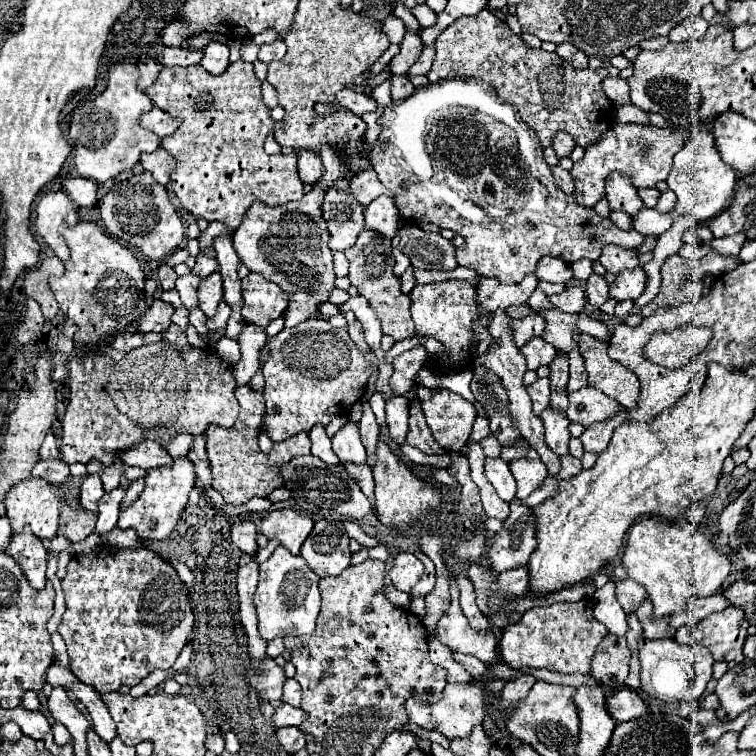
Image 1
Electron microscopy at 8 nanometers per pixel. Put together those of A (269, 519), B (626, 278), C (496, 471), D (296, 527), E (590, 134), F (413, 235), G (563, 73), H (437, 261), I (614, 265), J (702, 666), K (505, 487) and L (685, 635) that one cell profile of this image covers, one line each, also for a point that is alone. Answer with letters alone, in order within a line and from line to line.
A D
B
C K
E G
F H
I
J
L

